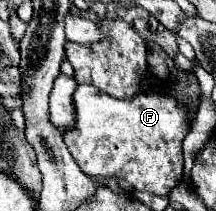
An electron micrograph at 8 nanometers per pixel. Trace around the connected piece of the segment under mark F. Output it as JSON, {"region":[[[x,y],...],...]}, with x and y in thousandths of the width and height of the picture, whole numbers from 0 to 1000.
{"region":[[[361,403],[343,498],[352,611],[296,630],[296,678],[398,829],[537,829],[593,858],[630,905],[713,924],[778,924],[843,858],[843,659],[889,602],[870,488],[824,479],[769,431],[648,441],[620,469],[528,469],[417,403]]]}

